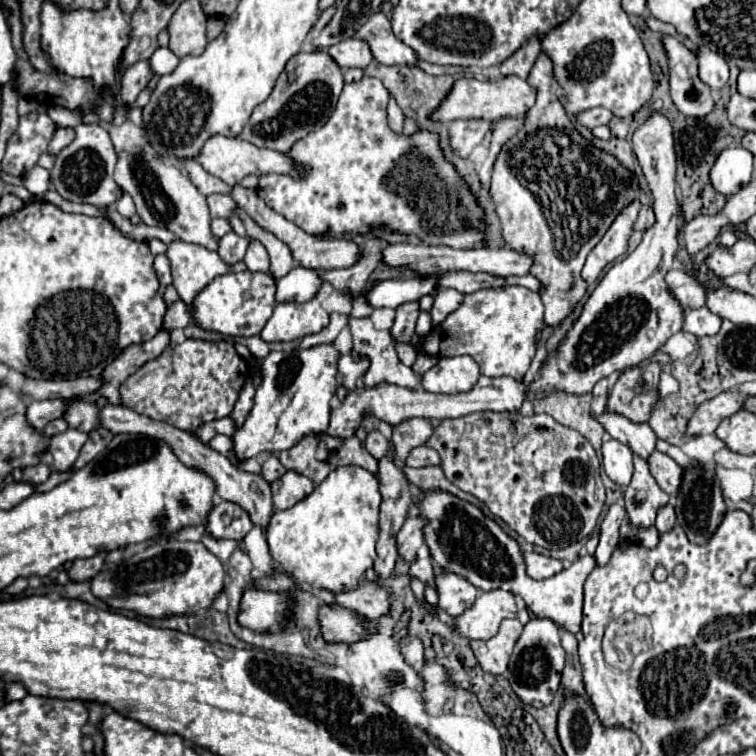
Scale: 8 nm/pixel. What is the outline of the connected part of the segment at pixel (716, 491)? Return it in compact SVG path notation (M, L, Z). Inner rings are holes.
M698 463L694 467L686 467L684 475L682 475L682 483L680 483L680 491L676 495L676 517L678 517L678 525L684 529L684 533L688 535L688 539L692 543L704 545L712 533L718 529L724 513L726 513L726 503L722 497L722 489L718 483L718 477L714 471L706 473L704 465Z

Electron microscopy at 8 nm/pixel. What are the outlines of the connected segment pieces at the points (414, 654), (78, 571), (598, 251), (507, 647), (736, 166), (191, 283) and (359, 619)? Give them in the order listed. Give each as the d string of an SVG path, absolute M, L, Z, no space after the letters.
M410 637L406 649L404 649L404 659L410 663L410 665L418 665L418 659L422 659L422 643L418 637Z
M98 551L94 557L88 557L88 559L78 559L74 561L72 569L68 571L70 579L72 581L90 581L94 575L100 573L104 561L106 561L106 551Z
M634 199L630 205L626 205L606 231L606 235L600 239L600 243L590 251L586 265L582 269L582 279L586 283L594 283L600 275L600 271L622 257L626 253L626 241L632 233L632 223L640 211L640 199Z
M506 619L500 625L500 631L486 641L472 641L472 651L486 673L502 675L508 667L508 659L514 643L522 633L522 623L518 619Z
M730 147L720 153L710 171L710 181L724 195L738 193L752 179L752 153L744 147Z
M174 241L168 245L166 257L172 265L172 285L186 305L192 305L196 293L202 291L214 277L228 273L228 265L218 257L218 253L202 245Z
M336 603L332 605L322 605L318 613L320 621L320 633L326 643L346 643L352 645L354 641L364 641L370 637L368 631L368 621L366 617L346 609L338 607Z

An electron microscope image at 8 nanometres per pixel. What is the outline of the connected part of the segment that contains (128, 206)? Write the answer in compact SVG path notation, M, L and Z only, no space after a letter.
M124 195L124 197L116 203L116 209L118 209L118 213L120 213L120 215L124 215L124 217L132 217L132 215L136 213L134 203L132 203L132 197L130 197L130 195Z

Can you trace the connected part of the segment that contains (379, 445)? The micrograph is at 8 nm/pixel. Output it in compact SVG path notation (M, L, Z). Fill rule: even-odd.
M374 429L374 431L368 433L364 445L366 445L368 453L370 453L372 457L376 457L376 459L380 459L380 457L384 457L384 455L388 453L388 439L382 437L382 433L380 433L378 429Z

